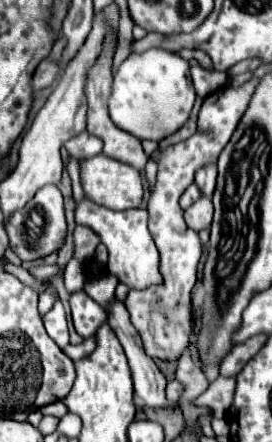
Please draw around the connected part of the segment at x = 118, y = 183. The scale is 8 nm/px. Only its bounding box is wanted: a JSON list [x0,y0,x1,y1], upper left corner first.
[79,155,145,209]

